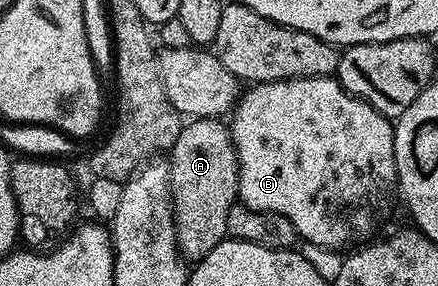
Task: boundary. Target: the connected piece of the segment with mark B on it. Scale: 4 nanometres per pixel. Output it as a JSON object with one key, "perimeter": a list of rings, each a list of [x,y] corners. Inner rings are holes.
{"perimeter":[[[321,75],[307,79],[285,79],[284,81],[255,83],[247,86],[239,94],[238,104],[234,106],[233,112],[229,116],[228,128],[235,152],[238,155],[238,199],[241,206],[250,207],[253,211],[264,211],[267,215],[283,215],[288,221],[292,221],[299,240],[333,251],[342,251],[353,248],[355,245],[365,244],[373,236],[370,234],[381,225],[382,218],[389,213],[390,206],[394,203],[394,195],[396,199],[398,174],[396,173],[396,153],[394,152],[394,123],[376,109],[372,109],[372,105],[368,105],[366,100],[348,94],[338,84],[337,78]]]}

